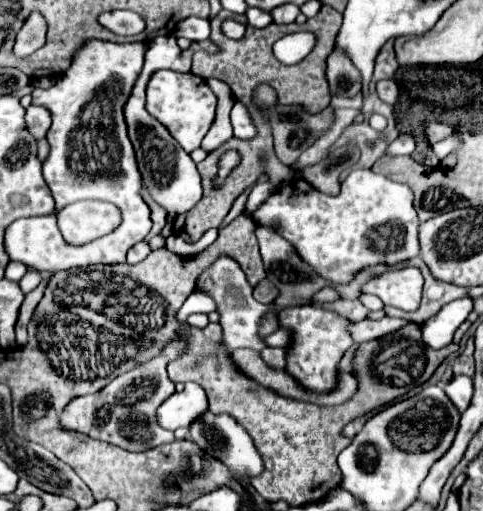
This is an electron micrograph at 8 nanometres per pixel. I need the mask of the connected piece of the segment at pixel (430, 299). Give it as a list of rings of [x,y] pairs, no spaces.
[[[419,256],[402,262],[397,266],[401,266],[401,268],[406,266],[419,268],[421,274],[423,274],[423,289],[427,295],[422,295],[421,304],[416,312],[407,313],[391,307],[391,310],[384,310],[388,316],[413,320],[415,324],[423,324],[423,320],[431,318],[435,312],[439,312],[439,308],[441,308],[443,304],[447,304],[447,302],[451,302],[451,300],[455,300],[455,298],[467,296],[467,290],[463,290],[463,288],[459,288],[459,286],[451,286],[451,284],[447,284],[447,282],[435,280],[435,278],[429,274],[427,266],[423,264],[423,260],[421,260]]]

